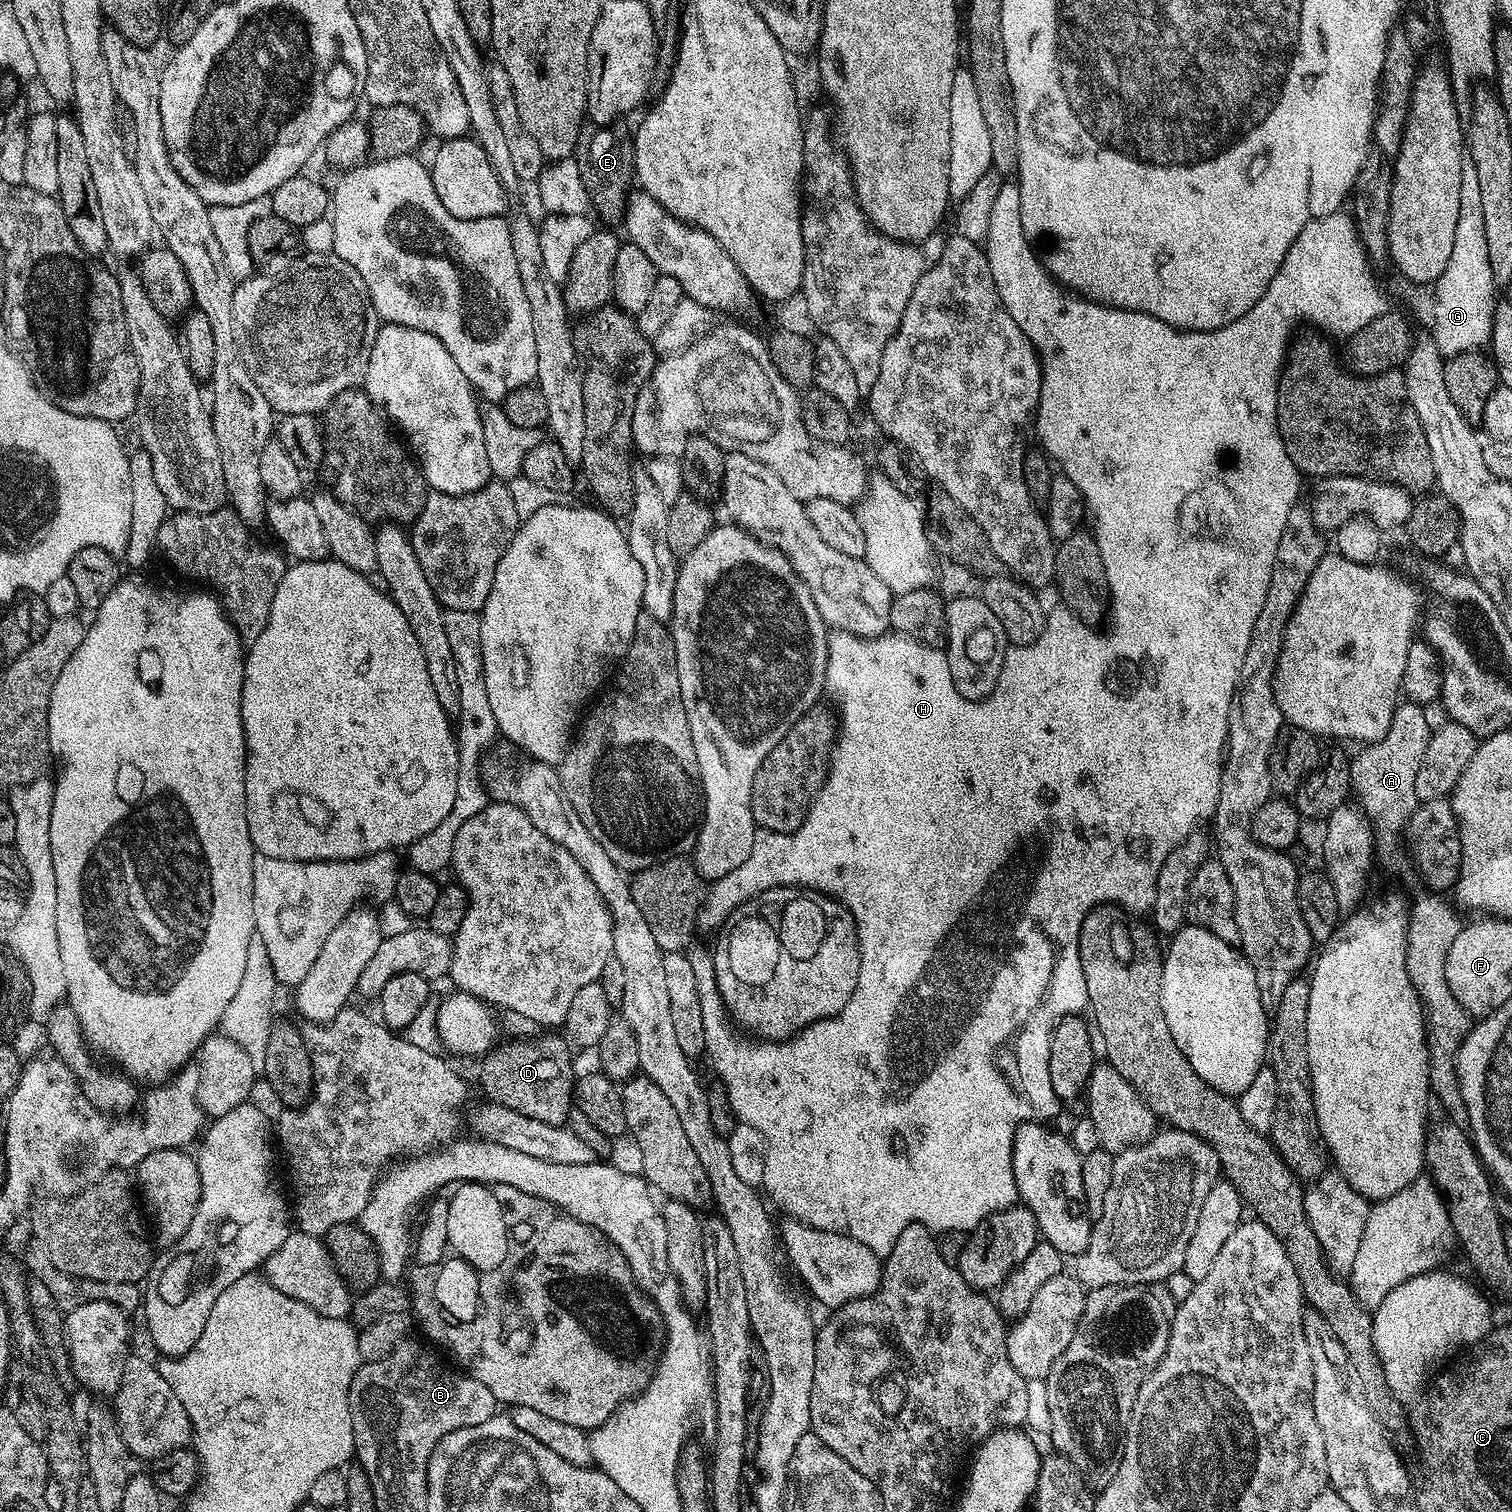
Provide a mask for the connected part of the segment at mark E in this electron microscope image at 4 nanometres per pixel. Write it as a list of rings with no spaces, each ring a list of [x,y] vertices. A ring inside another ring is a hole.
[[[616,122],[611,126],[597,127],[596,133],[589,138],[588,145],[586,140],[586,143],[577,147],[574,153],[578,174],[582,174],[582,182],[586,182],[591,211],[596,211],[608,226],[616,226],[623,221],[624,205],[628,203],[630,189],[633,187],[631,184],[634,184],[636,174],[634,136],[622,125],[623,123]]]

